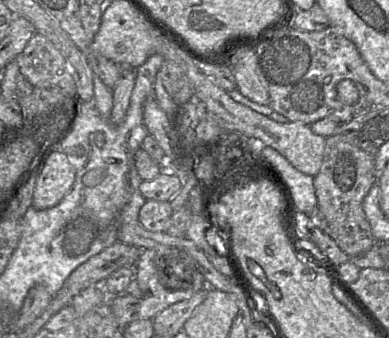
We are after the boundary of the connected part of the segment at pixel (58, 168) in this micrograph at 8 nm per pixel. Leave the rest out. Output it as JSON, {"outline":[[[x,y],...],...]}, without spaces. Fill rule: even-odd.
{"outline":[[[61,150],[51,151],[37,178],[32,206],[38,210],[49,209],[61,202],[75,183],[75,168]]]}

